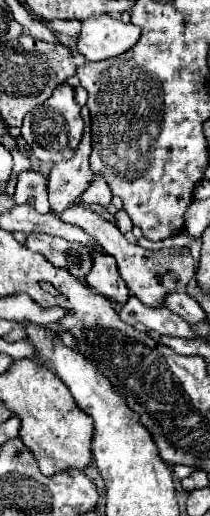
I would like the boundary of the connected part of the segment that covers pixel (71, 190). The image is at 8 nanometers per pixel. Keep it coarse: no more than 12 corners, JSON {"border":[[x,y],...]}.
{"border":[[90,117],[78,153],[54,165],[48,179],[50,211],[62,213],[94,179]]}

